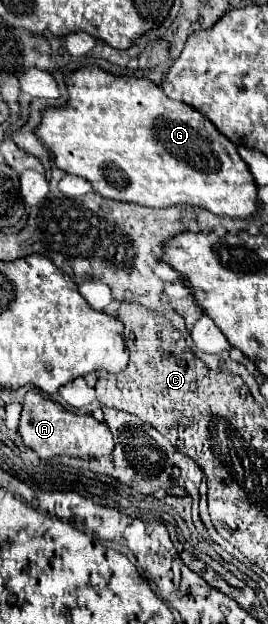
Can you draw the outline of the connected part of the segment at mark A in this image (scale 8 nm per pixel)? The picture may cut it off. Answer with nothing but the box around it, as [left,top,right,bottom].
[19,391,113,459]

